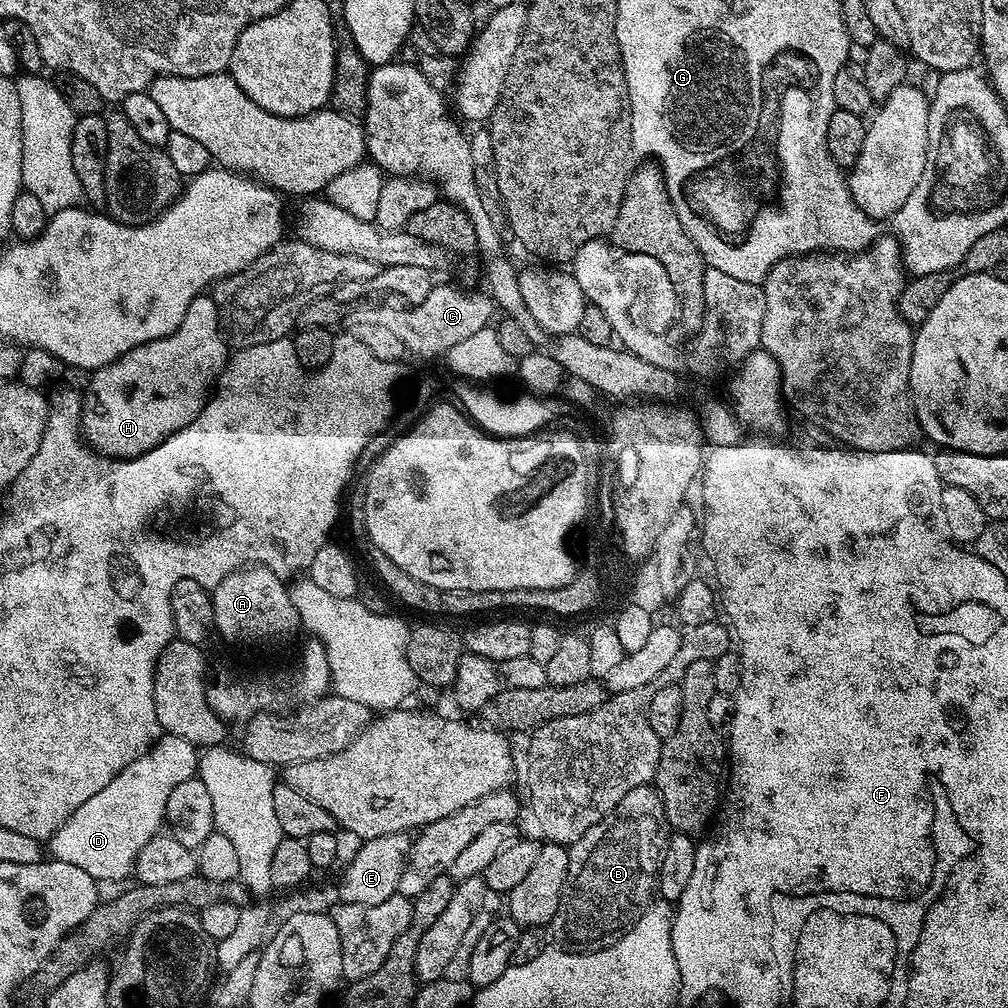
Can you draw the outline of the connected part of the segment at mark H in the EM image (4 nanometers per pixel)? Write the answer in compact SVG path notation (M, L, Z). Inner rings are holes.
M211 295L196 296L173 332L152 340L149 344L138 346L91 373L92 400L85 399L82 404L82 432L88 447L102 456L118 460L132 460L135 456L154 450L154 446L158 446L178 430L190 426L190 422L198 418L214 381L224 371L224 365L229 359L230 348L222 335L216 303Z

